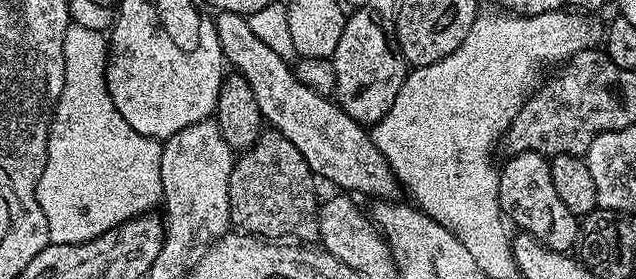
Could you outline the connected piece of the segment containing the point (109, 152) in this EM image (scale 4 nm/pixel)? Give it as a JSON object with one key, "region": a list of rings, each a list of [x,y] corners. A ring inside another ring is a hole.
{"region":[[[68,25],[63,47],[65,84],[51,118],[47,163],[37,184],[36,198],[48,220],[50,241],[78,244],[150,211],[147,209],[163,198],[161,146],[133,132],[109,96],[109,42],[104,31]]]}

